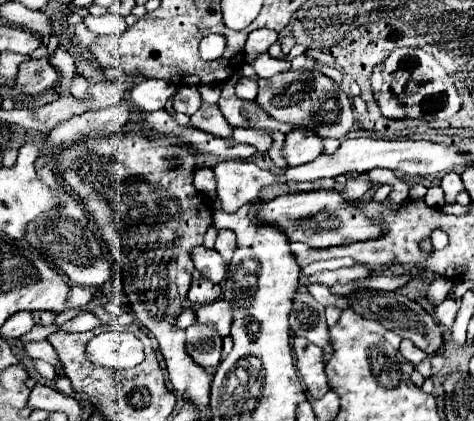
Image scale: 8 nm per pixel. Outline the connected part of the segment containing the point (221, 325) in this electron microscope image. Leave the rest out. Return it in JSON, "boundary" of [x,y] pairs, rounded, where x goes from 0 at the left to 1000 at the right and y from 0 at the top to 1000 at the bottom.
{"boundary":[[[456,713],[447,722],[430,722],[430,727],[414,732],[414,760],[426,770],[443,770],[468,798],[481,798],[489,760],[494,760],[489,736],[494,736],[494,727],[481,713]]]}

